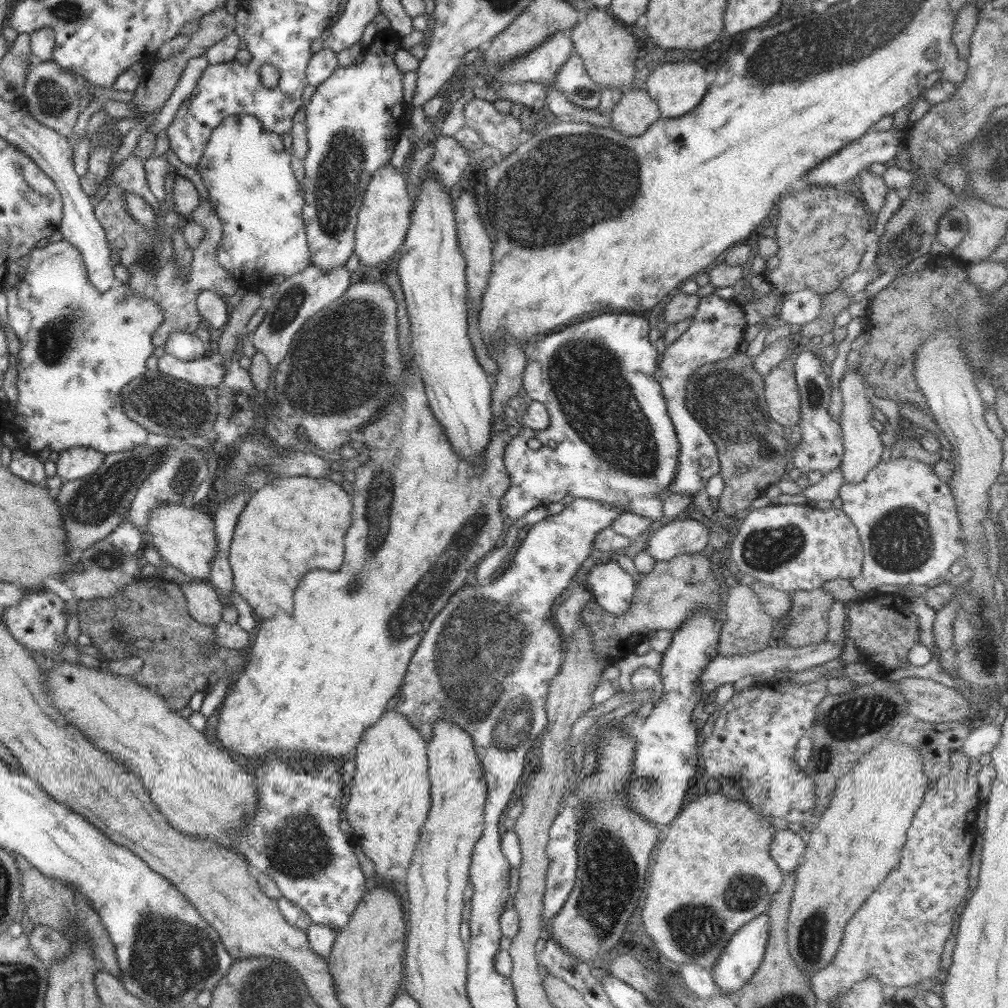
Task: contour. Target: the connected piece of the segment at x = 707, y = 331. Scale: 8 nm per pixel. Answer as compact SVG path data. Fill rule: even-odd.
M712 293L700 298L696 314L690 319L690 326L672 344L666 346L663 359L658 365L657 378L661 384L668 415L676 432L678 446L680 446L678 469L676 469L674 481L668 487L668 494L680 493L694 496L698 491L706 488L712 476L720 474L720 467L714 442L686 408L688 377L705 364L733 357L744 339L749 324L740 303L734 298L722 299ZM702 456L710 460L710 466L700 465L698 460Z

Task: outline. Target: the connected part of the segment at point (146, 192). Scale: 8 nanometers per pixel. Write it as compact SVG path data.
M132 153L113 172L111 180L114 182L113 184L123 188L125 192L133 192L146 199L148 204L152 206L154 215L160 215L160 201L150 192L143 162L144 158Z

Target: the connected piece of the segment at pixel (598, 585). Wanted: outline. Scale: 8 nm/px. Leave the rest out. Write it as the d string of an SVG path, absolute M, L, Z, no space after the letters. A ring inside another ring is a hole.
M598 562L587 572L586 581L595 601L615 616L623 615L628 610L637 587L634 577L626 573L617 562Z

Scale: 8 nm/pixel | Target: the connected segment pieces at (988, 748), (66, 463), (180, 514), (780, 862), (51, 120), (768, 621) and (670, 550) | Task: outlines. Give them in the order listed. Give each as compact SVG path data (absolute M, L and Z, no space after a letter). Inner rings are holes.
M989 720L976 724L975 730L970 731L963 744L967 758L978 759L984 754L991 753L1001 737L1001 727Z
M76 447L59 454L56 462L57 477L66 481L78 481L78 478L89 476L99 471L105 456L98 450L89 447Z
M161 504L150 513L147 532L152 535L152 542L160 554L163 564L174 566L174 568L177 568L180 572L186 574L186 576L190 576L193 580L208 581L211 564L214 561L216 551L218 551L213 518L206 515L206 513L202 513L202 511L200 512L197 506Z
M790 829L774 831L772 842L769 844L771 859L784 872L794 873L802 862L806 845L805 836L794 833Z
M33 59L28 65L28 75L24 87L22 103L28 112L40 123L53 128L63 137L69 138L74 130L78 114L84 108L79 97L79 90L74 77L66 69L62 69L52 61L36 62Z
M748 585L729 587L728 598L724 600L724 620L721 621L721 633L717 654L722 656L746 656L759 650L764 650L772 643L773 618L766 614L760 599Z
M676 518L651 533L646 553L654 561L668 561L684 554L698 554L710 547L710 529L691 518Z

